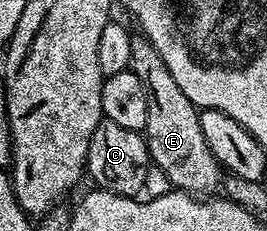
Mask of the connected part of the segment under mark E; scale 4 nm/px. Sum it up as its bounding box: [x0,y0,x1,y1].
[130,35,224,198]

